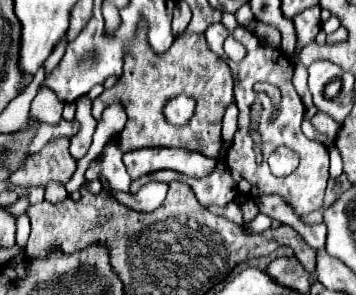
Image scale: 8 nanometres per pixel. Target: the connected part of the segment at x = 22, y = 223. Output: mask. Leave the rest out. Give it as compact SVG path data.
M24 213L24 215L20 215L20 217L16 219L16 223L18 223L16 243L18 243L18 247L24 251L24 249L26 249L26 245L28 245L28 237L30 237L30 221L28 221L26 213Z

